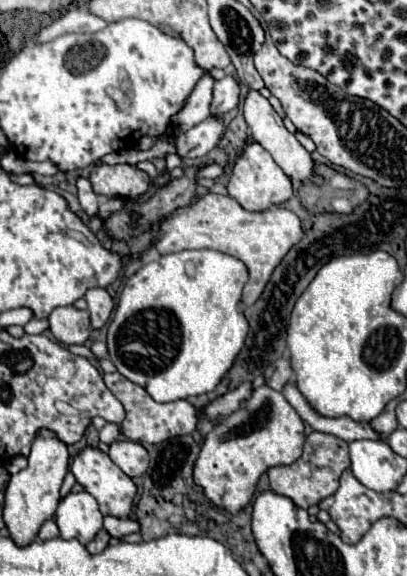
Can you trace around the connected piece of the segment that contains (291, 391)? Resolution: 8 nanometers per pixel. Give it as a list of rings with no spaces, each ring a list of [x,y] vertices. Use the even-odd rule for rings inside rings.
[[[285,383],[285,389],[281,391],[285,399],[295,407],[295,411],[301,415],[305,423],[309,423],[313,429],[321,433],[329,433],[335,437],[341,437],[343,441],[351,443],[357,439],[379,439],[379,435],[369,427],[369,423],[353,421],[351,417],[321,417],[299,393],[295,383]]]

